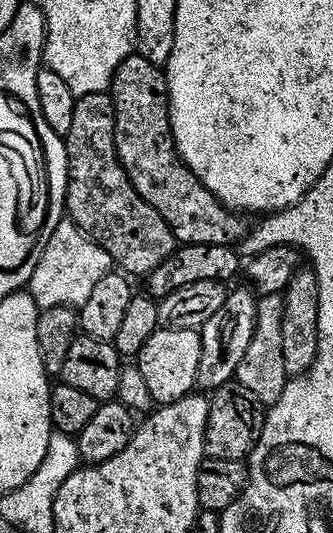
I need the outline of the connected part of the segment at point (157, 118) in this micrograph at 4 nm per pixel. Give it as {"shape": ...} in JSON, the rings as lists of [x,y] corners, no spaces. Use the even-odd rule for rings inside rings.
{"shape":[[[134,54],[125,59],[117,70],[113,94],[116,101],[116,111],[118,112],[115,139],[117,140],[119,156],[126,163],[131,164],[131,162],[134,162],[137,165],[138,172],[149,181],[147,194],[153,205],[162,214],[172,216],[174,219],[177,217],[183,225],[189,226],[190,232],[197,237],[194,239],[202,246],[228,246],[244,239],[247,233],[247,226],[244,226],[239,219],[232,218],[224,210],[226,207],[219,201],[218,195],[208,189],[204,181],[189,169],[174,143],[171,133],[171,122],[167,117],[169,114],[169,103],[168,77],[166,73],[160,67],[153,65],[144,55]]]}

